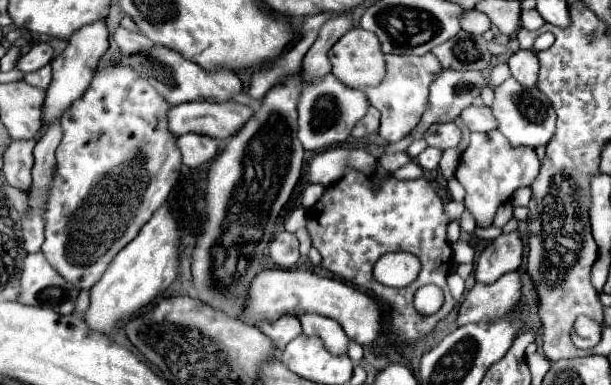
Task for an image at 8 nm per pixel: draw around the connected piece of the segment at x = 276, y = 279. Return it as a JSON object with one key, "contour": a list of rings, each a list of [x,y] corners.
{"contour":[[[267,269],[261,271],[249,289],[249,301],[245,307],[247,319],[277,319],[281,315],[303,315],[317,313],[323,317],[335,319],[349,339],[355,339],[361,345],[375,343],[383,333],[383,307],[359,291],[353,285],[347,285],[339,279],[319,277],[303,269]]]}

